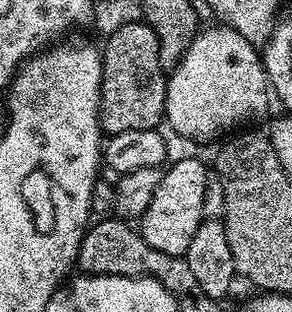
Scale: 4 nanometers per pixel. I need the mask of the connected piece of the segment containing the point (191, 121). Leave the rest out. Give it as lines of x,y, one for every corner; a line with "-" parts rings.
216,25
198,32
191,47
166,80
167,99
164,101
164,120
179,135
189,139
205,139
219,129
229,129
239,121
253,119
267,109
269,85
264,62
258,48
255,48
237,30
226,25

